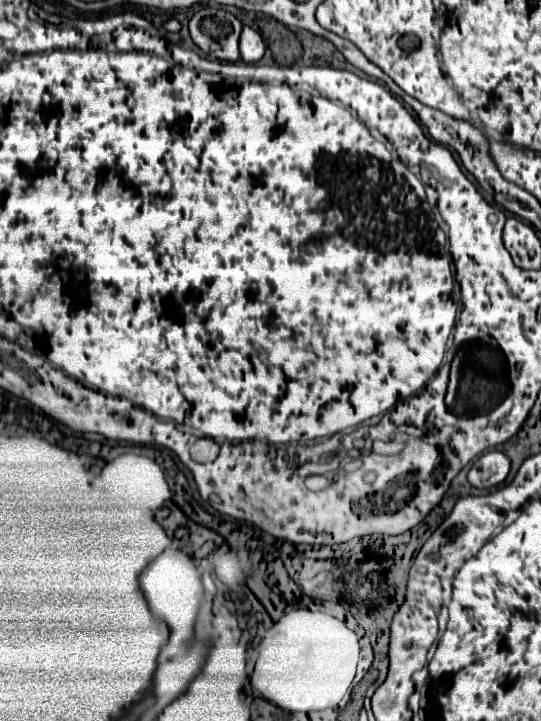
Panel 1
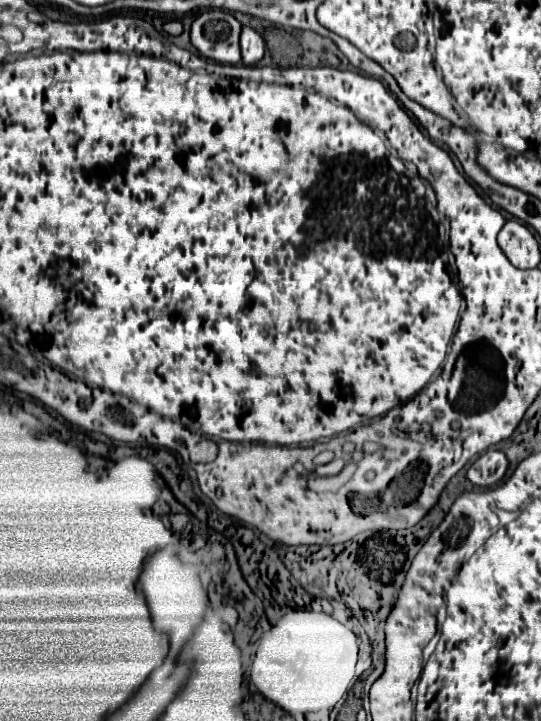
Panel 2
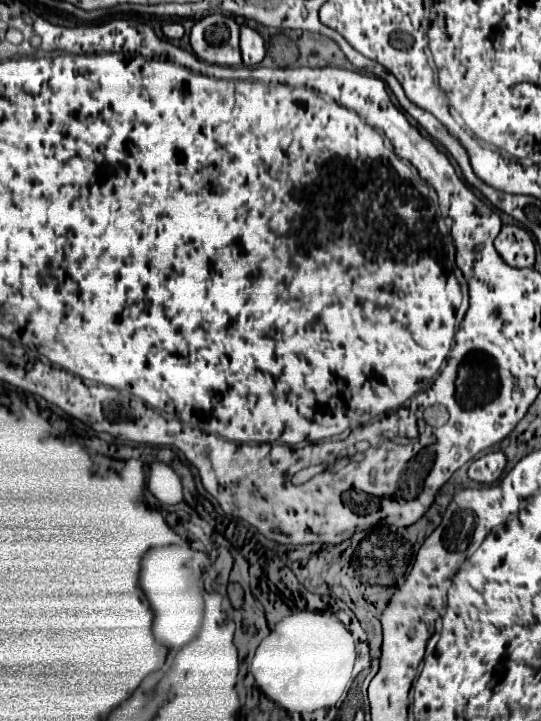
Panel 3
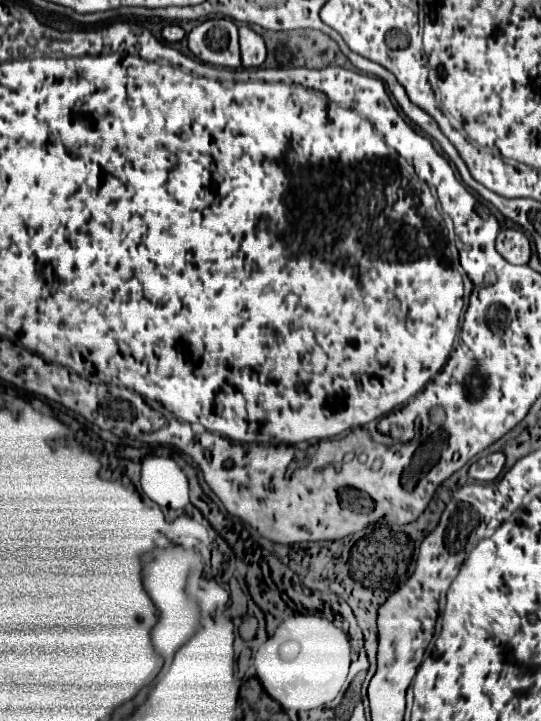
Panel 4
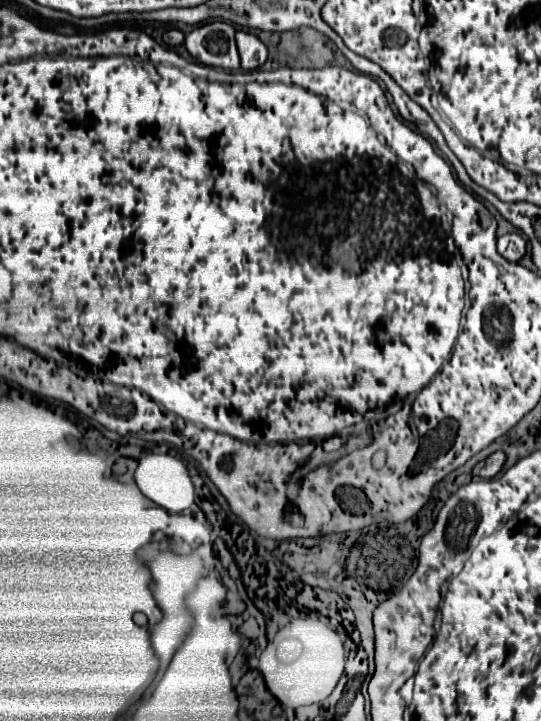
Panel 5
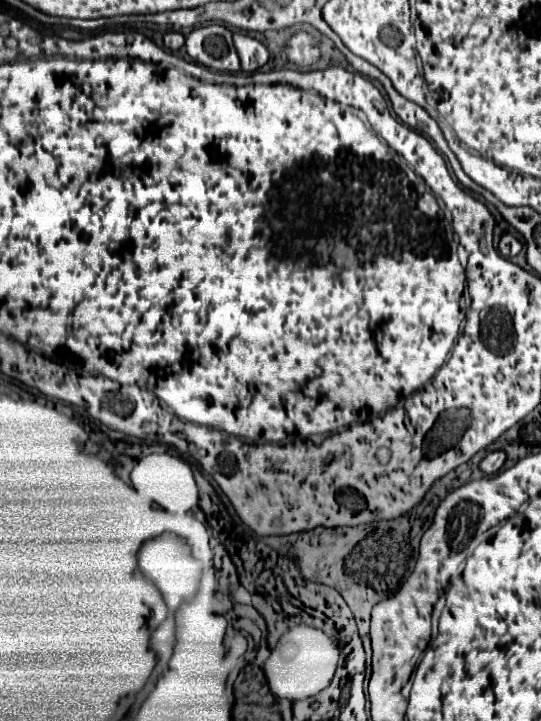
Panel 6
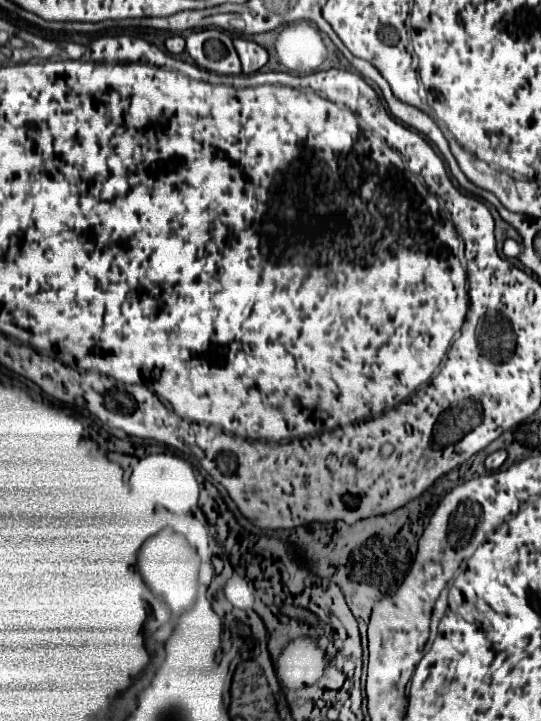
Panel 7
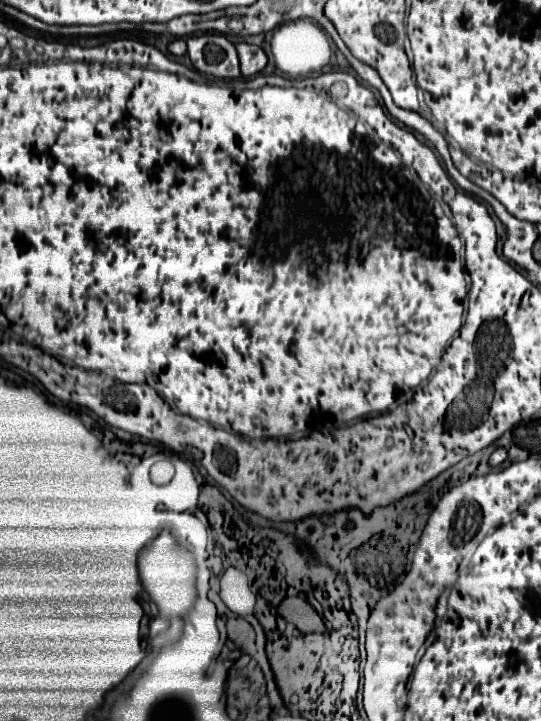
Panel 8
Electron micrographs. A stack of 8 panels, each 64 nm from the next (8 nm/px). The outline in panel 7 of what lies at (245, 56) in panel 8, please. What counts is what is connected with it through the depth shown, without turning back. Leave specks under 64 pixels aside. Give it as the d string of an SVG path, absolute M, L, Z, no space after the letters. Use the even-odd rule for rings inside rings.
M234 38L234 46L236 46L236 52L240 56L241 68L244 74L252 74L268 62L268 52L252 40Z

